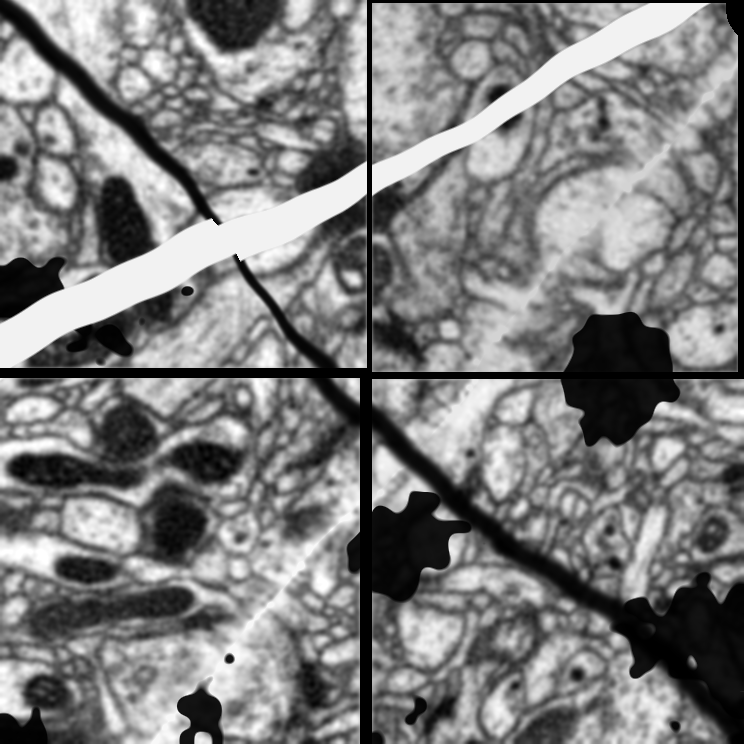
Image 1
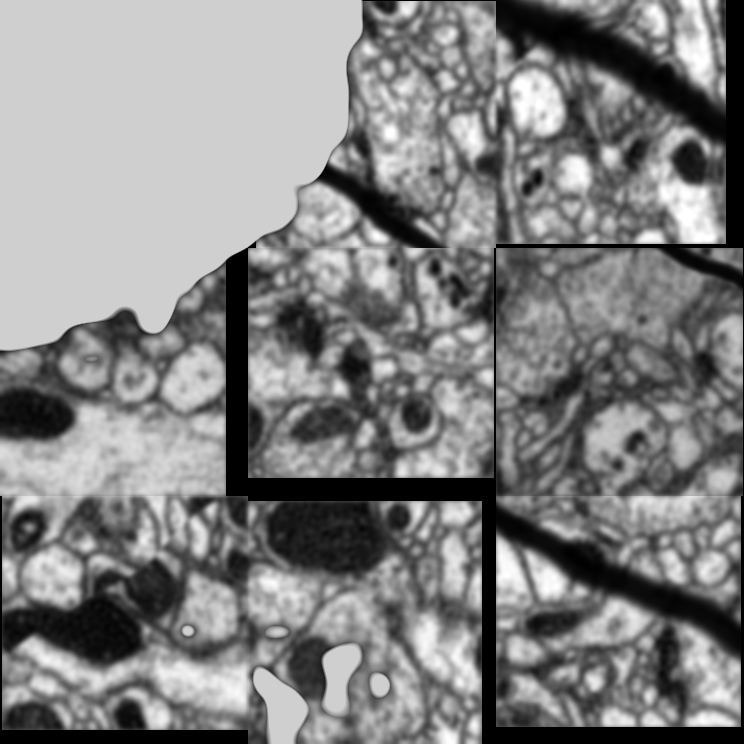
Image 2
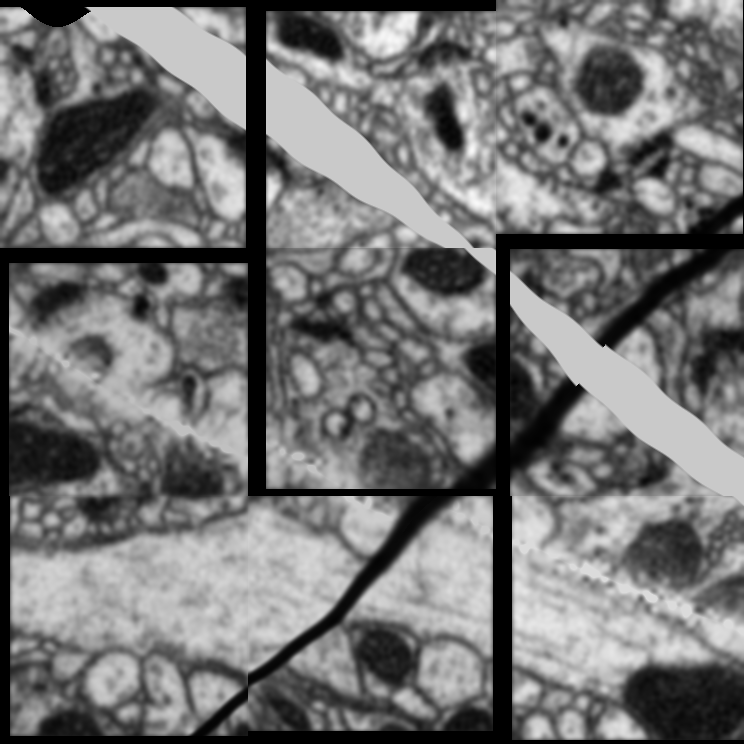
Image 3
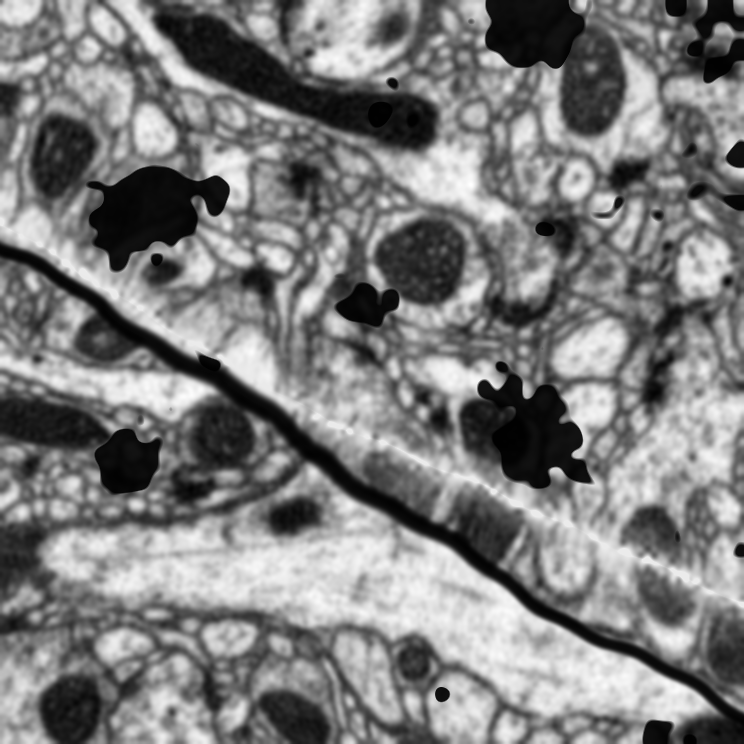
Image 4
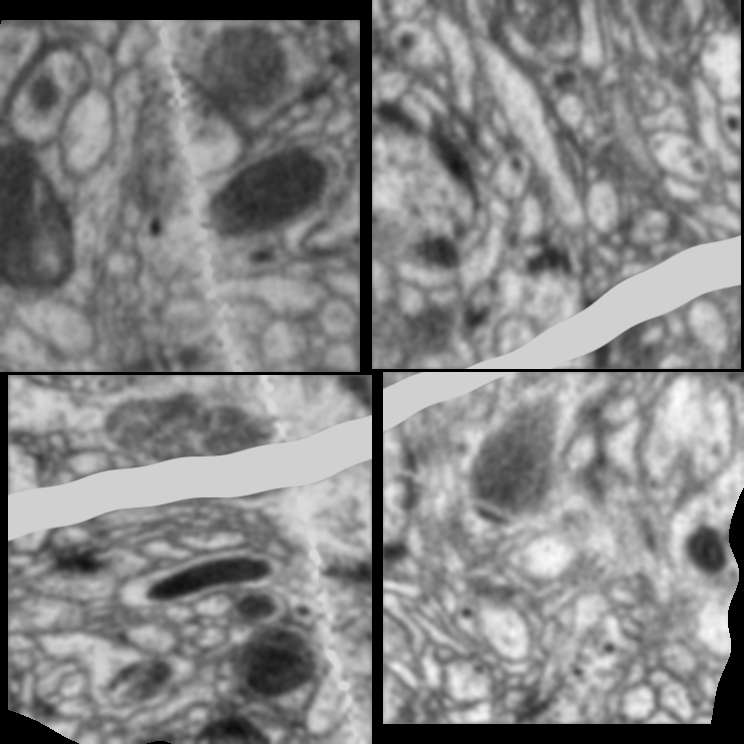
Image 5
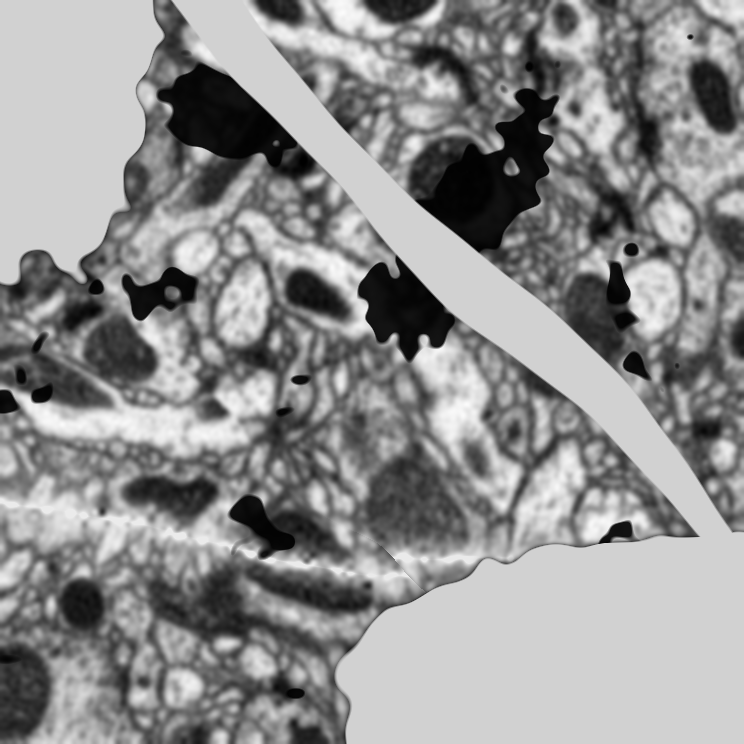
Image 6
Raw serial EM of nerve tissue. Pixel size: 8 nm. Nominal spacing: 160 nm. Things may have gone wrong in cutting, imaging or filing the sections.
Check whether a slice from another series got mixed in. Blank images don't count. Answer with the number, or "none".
5

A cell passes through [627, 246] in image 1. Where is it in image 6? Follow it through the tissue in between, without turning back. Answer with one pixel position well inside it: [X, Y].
[318, 283]

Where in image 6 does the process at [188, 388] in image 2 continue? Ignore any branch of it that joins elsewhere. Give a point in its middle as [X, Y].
[182, 688]

